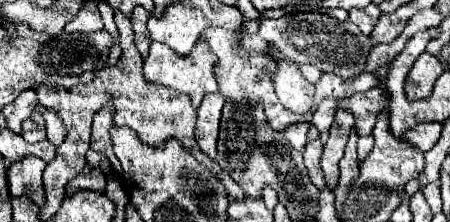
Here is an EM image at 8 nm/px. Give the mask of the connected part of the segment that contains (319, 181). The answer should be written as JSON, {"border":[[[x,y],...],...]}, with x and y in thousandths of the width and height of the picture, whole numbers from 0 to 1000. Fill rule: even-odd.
{"border":[[[709,626],[687,635],[687,644],[673,662],[673,707],[678,707],[678,752],[682,752],[682,779],[687,779],[687,806],[691,806],[709,851],[727,851],[727,842],[722,842],[722,815],[718,815],[718,761],[713,761],[713,743],[709,743],[713,698],[718,698],[718,653],[713,653]]]}

